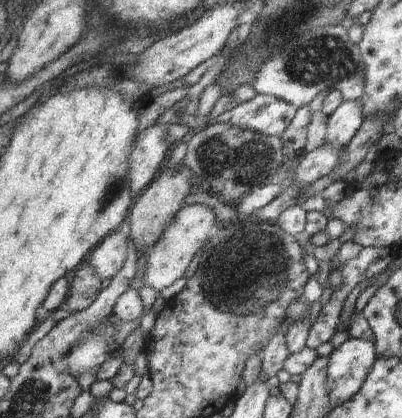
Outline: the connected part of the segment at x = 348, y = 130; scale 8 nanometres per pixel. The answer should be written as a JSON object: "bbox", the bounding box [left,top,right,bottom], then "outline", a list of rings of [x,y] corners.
{"bbox":[326,99,363,148],"outline":[[[356,99],[342,101],[332,114],[328,115],[326,143],[330,148],[345,147],[363,121],[360,104]]]}

